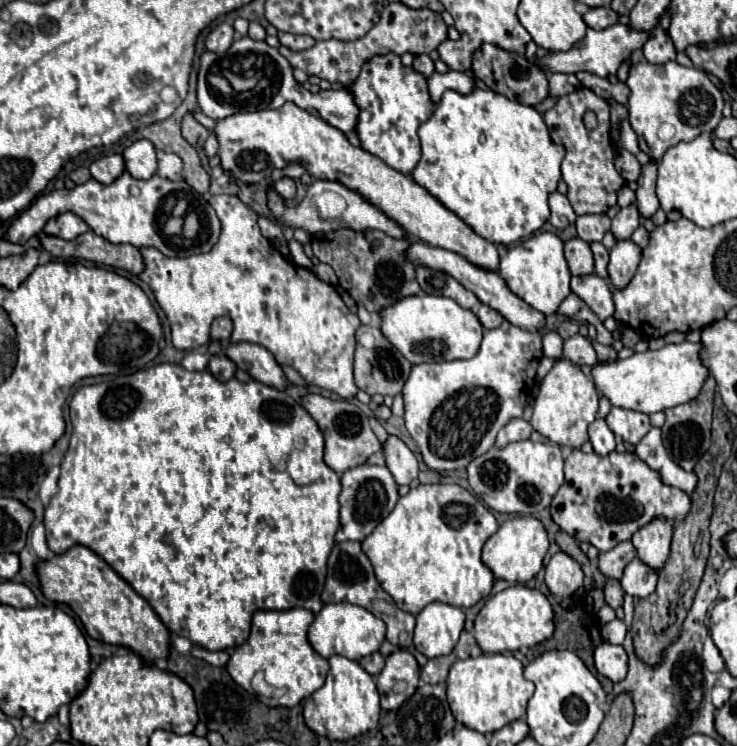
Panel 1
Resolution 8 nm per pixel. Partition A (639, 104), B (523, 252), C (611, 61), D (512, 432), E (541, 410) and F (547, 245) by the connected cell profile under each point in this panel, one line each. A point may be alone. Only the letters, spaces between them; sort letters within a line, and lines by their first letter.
A
B F
C
D
E

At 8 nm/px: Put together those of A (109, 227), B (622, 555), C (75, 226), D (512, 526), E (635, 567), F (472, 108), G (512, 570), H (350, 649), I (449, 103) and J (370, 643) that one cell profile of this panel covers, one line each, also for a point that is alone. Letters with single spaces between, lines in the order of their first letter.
A
B
C
D G
E
F I
H J

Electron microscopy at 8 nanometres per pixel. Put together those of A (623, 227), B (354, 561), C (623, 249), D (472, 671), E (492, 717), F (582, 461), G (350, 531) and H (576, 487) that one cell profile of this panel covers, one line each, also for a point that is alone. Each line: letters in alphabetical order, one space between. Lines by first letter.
A
B
C
D E
F H
G

